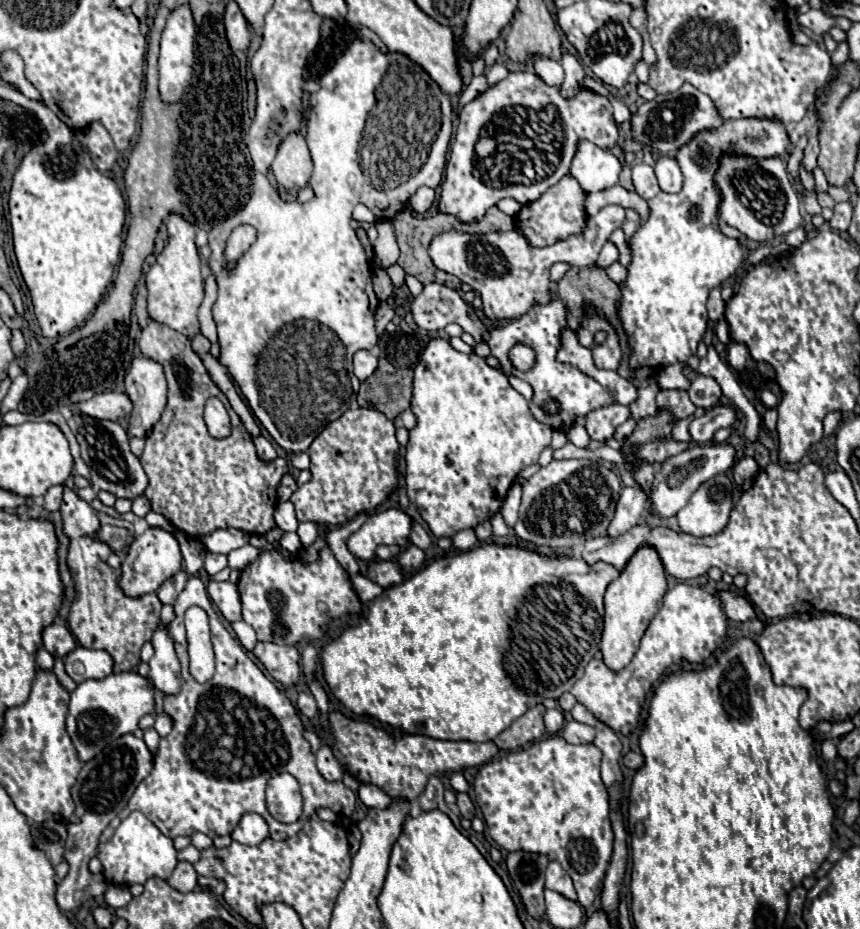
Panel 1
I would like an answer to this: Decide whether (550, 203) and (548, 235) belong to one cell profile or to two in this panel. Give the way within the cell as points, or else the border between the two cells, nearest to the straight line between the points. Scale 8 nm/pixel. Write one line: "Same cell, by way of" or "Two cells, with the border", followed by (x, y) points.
Same cell, by way of (546, 219)

